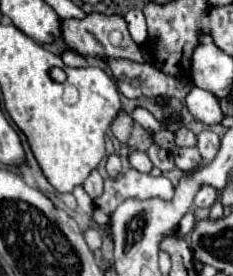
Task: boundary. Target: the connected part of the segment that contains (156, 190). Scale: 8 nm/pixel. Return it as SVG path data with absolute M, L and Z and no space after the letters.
M129 169L117 179L111 179L111 177L105 179L103 195L93 201L95 211L91 219L111 237L111 215L127 197L133 197L133 199L161 197L169 201L173 197L173 191L175 187L167 177L153 177L149 173L139 173L135 169Z

